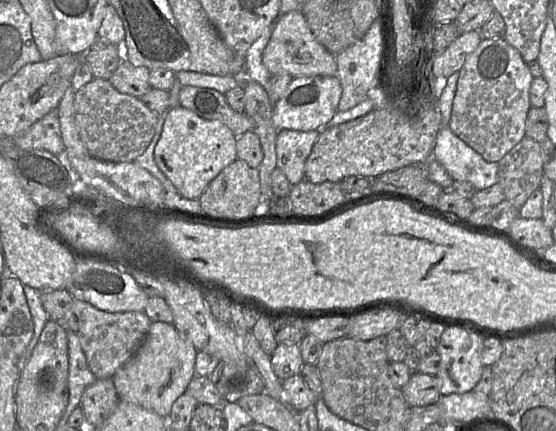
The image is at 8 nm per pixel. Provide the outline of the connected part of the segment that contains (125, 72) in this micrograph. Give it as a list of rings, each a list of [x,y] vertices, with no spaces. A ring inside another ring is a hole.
[[[122,61],[109,82],[119,92],[140,98],[152,88],[149,74],[150,70],[145,66],[135,66]]]

